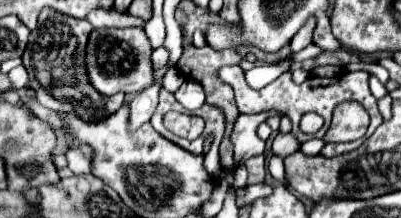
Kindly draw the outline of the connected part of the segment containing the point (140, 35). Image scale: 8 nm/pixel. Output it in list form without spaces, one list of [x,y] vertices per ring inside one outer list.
[[[94,28],[88,36],[88,54],[86,54],[86,70],[88,80],[100,94],[116,94],[116,92],[138,92],[146,86],[154,84],[154,70],[150,62],[150,42],[142,28]]]

